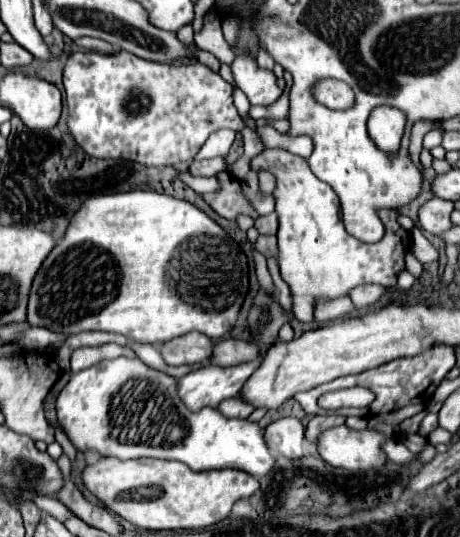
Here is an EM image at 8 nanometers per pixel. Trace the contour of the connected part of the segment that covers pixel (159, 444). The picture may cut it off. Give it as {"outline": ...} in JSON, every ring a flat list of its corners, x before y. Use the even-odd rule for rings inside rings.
{"outline":[[113,358,103,360,91,368,85,368,77,374,71,374,71,380,61,390,57,398,57,418,67,432,67,438,79,450,97,450,101,456,115,456,121,460,129,458,163,458,163,460,179,460,189,464,195,470,213,470,213,468,237,468,255,478,265,476,273,466,275,458,271,456,263,428,259,422,241,420,241,418,225,418,219,410,203,408,201,412,187,412,183,402,175,390,175,378,149,368,139,358],[145,378,145,388,129,388,129,394,121,394,121,388,131,382,137,386]]}

